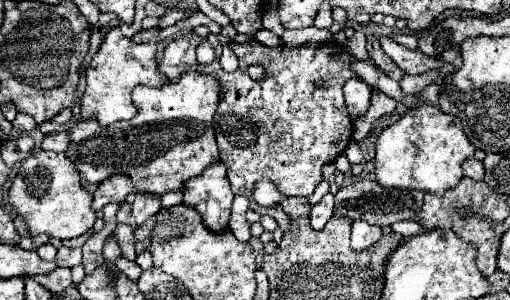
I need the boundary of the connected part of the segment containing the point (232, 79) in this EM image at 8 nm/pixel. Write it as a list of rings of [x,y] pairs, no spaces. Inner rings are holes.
[[[194,33],[172,39],[168,47],[164,49],[164,55],[158,63],[158,71],[166,77],[168,83],[176,83],[188,71],[208,73],[220,81],[220,103],[214,115],[214,131],[216,131],[216,141],[220,149],[220,161],[228,169],[230,187],[236,195],[246,195],[250,199],[250,209],[254,209],[260,215],[274,217],[278,227],[282,231],[288,231],[290,217],[282,211],[282,207],[280,205],[260,207],[256,201],[252,201],[250,191],[256,181],[266,177],[276,185],[276,189],[284,197],[306,197],[308,199],[314,193],[314,187],[322,181],[322,167],[326,163],[332,163],[348,147],[352,139],[352,119],[346,111],[346,103],[342,95],[342,85],[350,77],[356,77],[356,73],[350,69],[352,55],[330,43],[306,43],[300,47],[288,47],[288,45],[266,47],[252,39],[246,43],[228,43],[228,47],[234,51],[234,55],[240,61],[240,67],[236,73],[226,73],[218,65],[218,59],[214,59],[210,65],[198,63],[196,61],[198,45],[200,45],[200,37]],[[250,65],[260,65],[266,71],[266,77],[260,81],[254,81],[248,75]],[[318,81],[324,81],[324,85],[318,87],[316,85]]]

